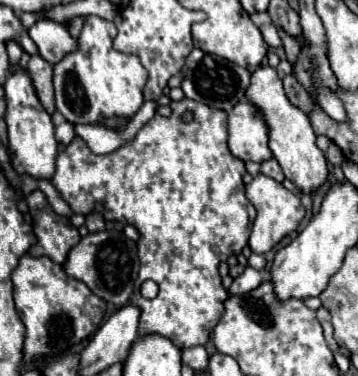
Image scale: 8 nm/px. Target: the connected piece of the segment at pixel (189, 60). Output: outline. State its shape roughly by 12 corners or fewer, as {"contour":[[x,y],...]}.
{"contour":[[192,49],[182,67],[188,99],[226,113],[250,73]]}

